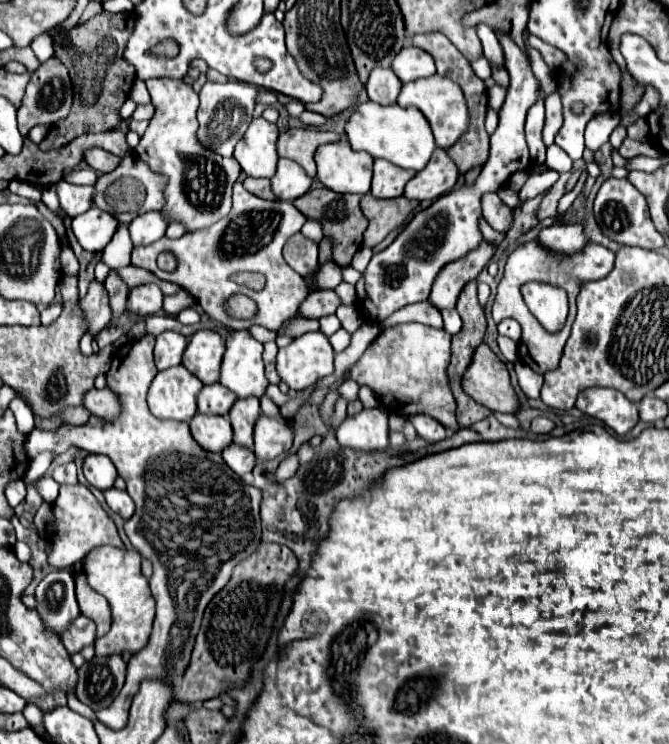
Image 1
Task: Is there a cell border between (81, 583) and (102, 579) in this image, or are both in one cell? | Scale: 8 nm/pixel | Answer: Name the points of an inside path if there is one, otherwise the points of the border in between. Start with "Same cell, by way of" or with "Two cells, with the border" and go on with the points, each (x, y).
Two cells, with the border (83, 571), (86, 574), (90, 587), (96, 593), (105, 597), (109, 605), (109, 612), (111, 612), (108, 633), (102, 638), (97, 638)

